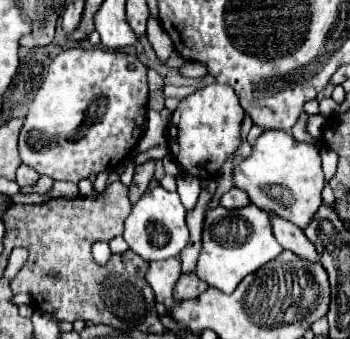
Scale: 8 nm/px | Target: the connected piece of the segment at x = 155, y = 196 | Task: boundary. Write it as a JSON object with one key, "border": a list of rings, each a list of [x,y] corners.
{"border":[[[158,185],[146,191],[132,207],[132,213],[124,221],[124,239],[128,247],[146,261],[176,257],[188,243],[188,227],[184,223],[184,215],[186,209],[182,207],[178,193],[170,193]]]}

